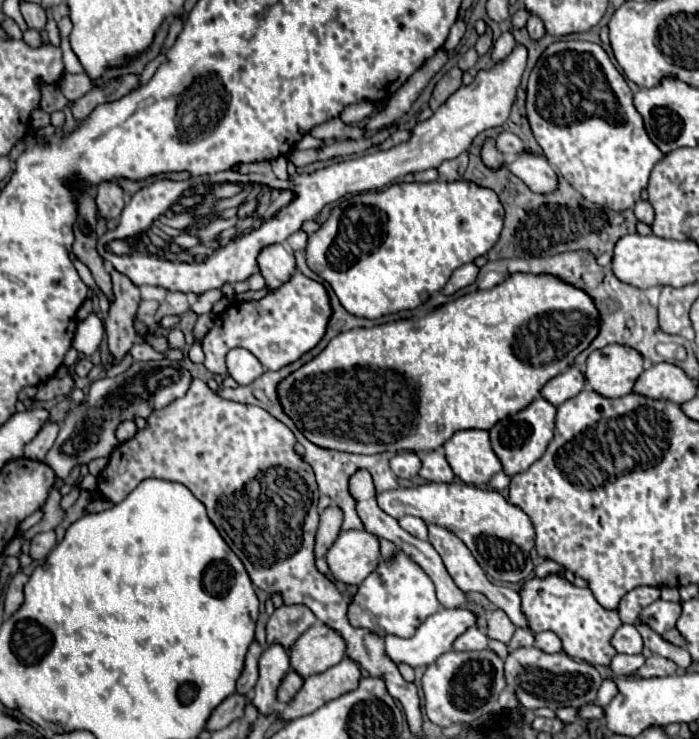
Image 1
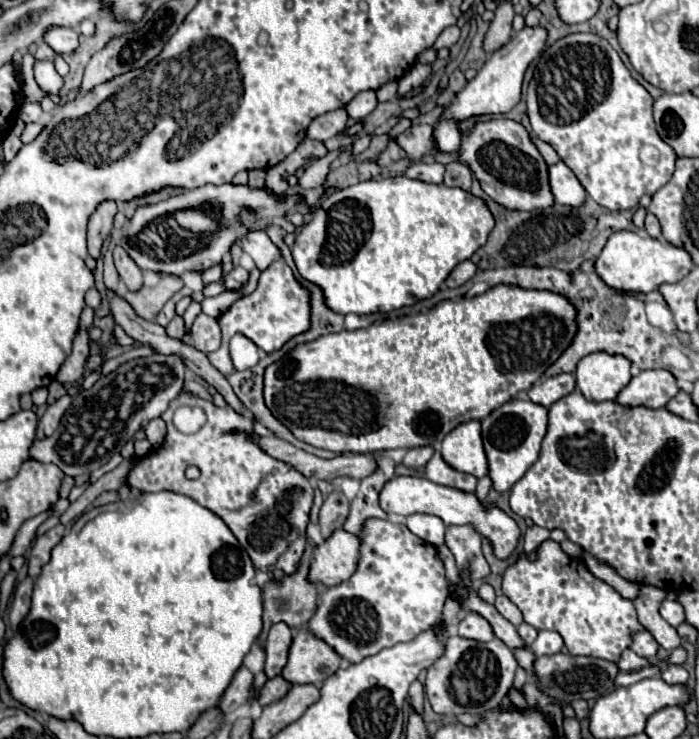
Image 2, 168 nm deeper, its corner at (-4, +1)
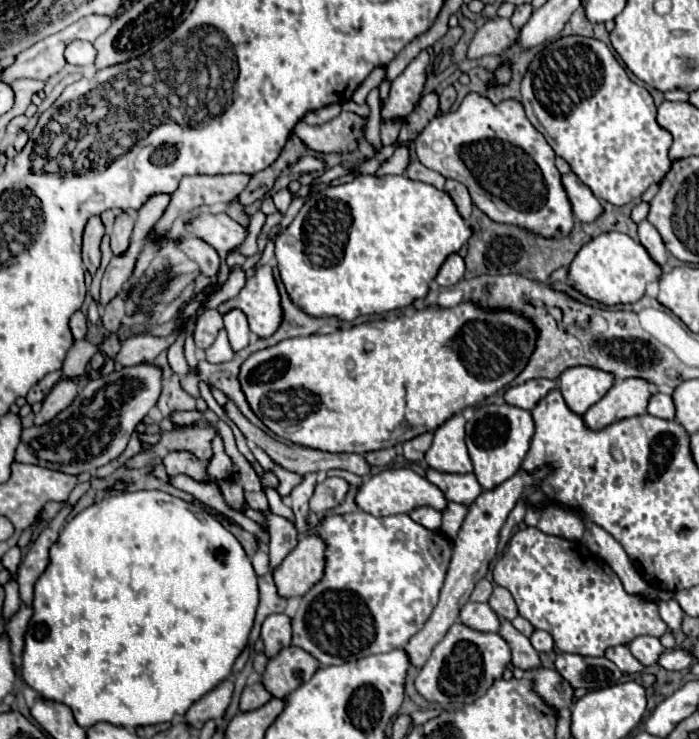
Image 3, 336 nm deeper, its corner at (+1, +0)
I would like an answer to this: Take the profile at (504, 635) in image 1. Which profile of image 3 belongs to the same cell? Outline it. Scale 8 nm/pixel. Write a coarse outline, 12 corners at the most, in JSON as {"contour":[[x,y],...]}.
{"contour":[[494,587],[492,607],[500,617],[518,617],[510,591]]}

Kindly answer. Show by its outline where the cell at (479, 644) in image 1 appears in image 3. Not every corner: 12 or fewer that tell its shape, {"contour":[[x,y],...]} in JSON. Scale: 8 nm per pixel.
{"contour":[[466,603],[460,623],[496,633],[500,619],[488,603]]}

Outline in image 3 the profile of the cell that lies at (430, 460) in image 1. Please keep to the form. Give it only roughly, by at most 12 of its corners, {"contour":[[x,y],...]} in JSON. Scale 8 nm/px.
{"contour":[[426,469],[448,501],[472,503],[482,493],[474,473]]}

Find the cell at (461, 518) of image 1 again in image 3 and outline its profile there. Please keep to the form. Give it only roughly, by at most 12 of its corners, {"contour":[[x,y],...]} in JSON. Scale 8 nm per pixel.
{"contour":[[386,469],[360,485],[356,505],[376,517],[448,499],[412,469]]}

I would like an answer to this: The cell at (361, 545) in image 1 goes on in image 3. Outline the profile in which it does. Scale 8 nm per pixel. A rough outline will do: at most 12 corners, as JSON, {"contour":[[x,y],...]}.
{"contour":[[304,535],[274,569],[278,593],[304,595],[324,577],[326,541]]}

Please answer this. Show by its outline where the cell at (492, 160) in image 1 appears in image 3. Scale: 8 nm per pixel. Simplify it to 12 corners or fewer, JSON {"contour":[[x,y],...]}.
{"contour":[[470,93],[412,141],[498,223],[568,235],[554,151]]}

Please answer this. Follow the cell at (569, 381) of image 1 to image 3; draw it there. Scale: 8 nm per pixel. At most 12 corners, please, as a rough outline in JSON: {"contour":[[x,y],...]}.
{"contour":[[552,379],[510,387],[506,403],[532,411],[554,387]]}

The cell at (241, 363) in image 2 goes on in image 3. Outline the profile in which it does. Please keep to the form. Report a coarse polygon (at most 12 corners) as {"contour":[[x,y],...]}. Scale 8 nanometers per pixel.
{"contour":[[240,311],[224,315],[234,353],[250,343],[248,321]]}

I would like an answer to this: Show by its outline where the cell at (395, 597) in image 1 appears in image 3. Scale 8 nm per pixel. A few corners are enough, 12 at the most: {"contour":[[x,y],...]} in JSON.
{"contour":[[408,515],[314,519],[324,579],[292,645],[322,667],[404,647],[452,541]]}

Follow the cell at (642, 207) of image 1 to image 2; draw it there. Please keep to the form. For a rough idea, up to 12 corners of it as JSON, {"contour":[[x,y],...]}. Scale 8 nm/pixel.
{"contour":[[653,214],[645,218],[645,232],[661,238],[661,224]]}

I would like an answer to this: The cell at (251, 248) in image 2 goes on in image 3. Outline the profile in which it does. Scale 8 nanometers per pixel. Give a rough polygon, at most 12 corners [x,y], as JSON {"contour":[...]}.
{"contour":[[200,213],[186,227],[220,257],[244,243],[248,229],[228,215]]}

